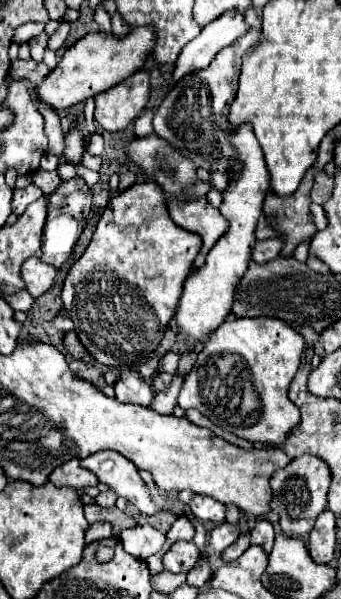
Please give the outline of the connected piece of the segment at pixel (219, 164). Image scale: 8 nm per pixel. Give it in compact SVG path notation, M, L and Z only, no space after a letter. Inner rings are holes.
M250 20L250 30L230 46L222 48L206 70L200 70L176 82L174 88L168 90L154 116L154 132L160 138L172 144L196 166L208 172L220 172L228 178L228 186L222 192L220 212L228 220L230 228L206 254L204 264L192 270L184 282L184 292L176 308L176 336L184 338L184 344L178 344L178 356L194 352L196 344L206 342L208 336L218 330L224 324L226 316L232 312L236 286L252 260L252 250L256 244L256 224L262 216L264 196L270 188L270 174L252 126L248 126L248 122L232 126L228 120L230 104L234 102L238 90L242 54L260 40L260 28L260 20ZM232 162L238 162L242 166L240 172L232 170Z

